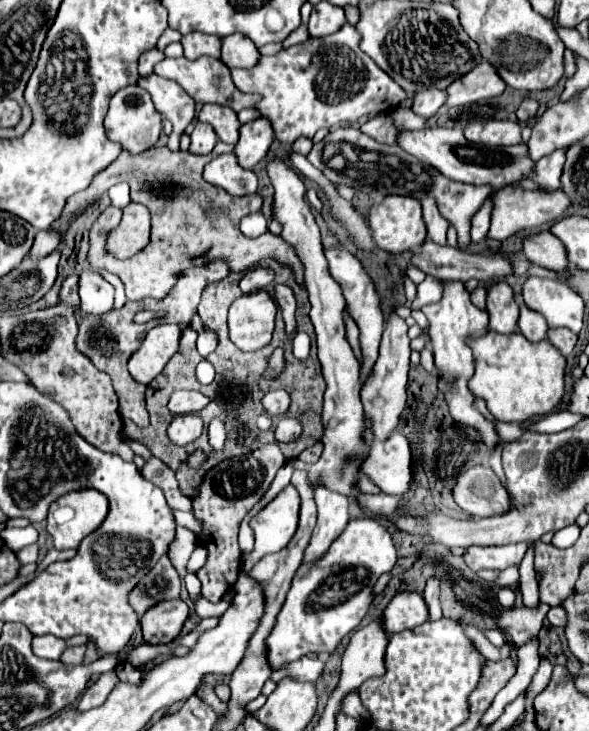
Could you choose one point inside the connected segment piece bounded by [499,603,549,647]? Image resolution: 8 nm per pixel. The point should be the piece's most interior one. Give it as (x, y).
(523, 624)

